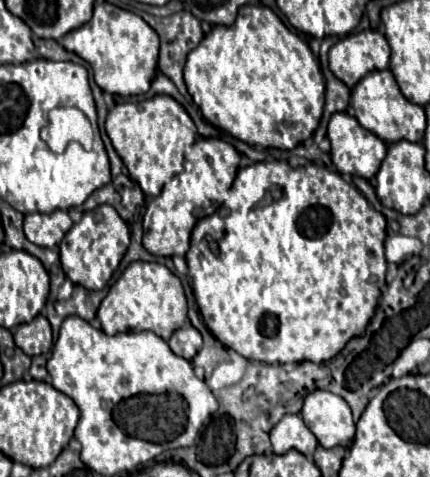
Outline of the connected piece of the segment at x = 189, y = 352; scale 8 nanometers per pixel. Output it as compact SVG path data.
M184 326L184 328L180 328L180 330L176 330L172 334L168 344L170 344L170 350L174 354L178 354L178 356L182 356L186 360L192 360L194 354L202 348L202 336L200 336L200 332L196 328Z

